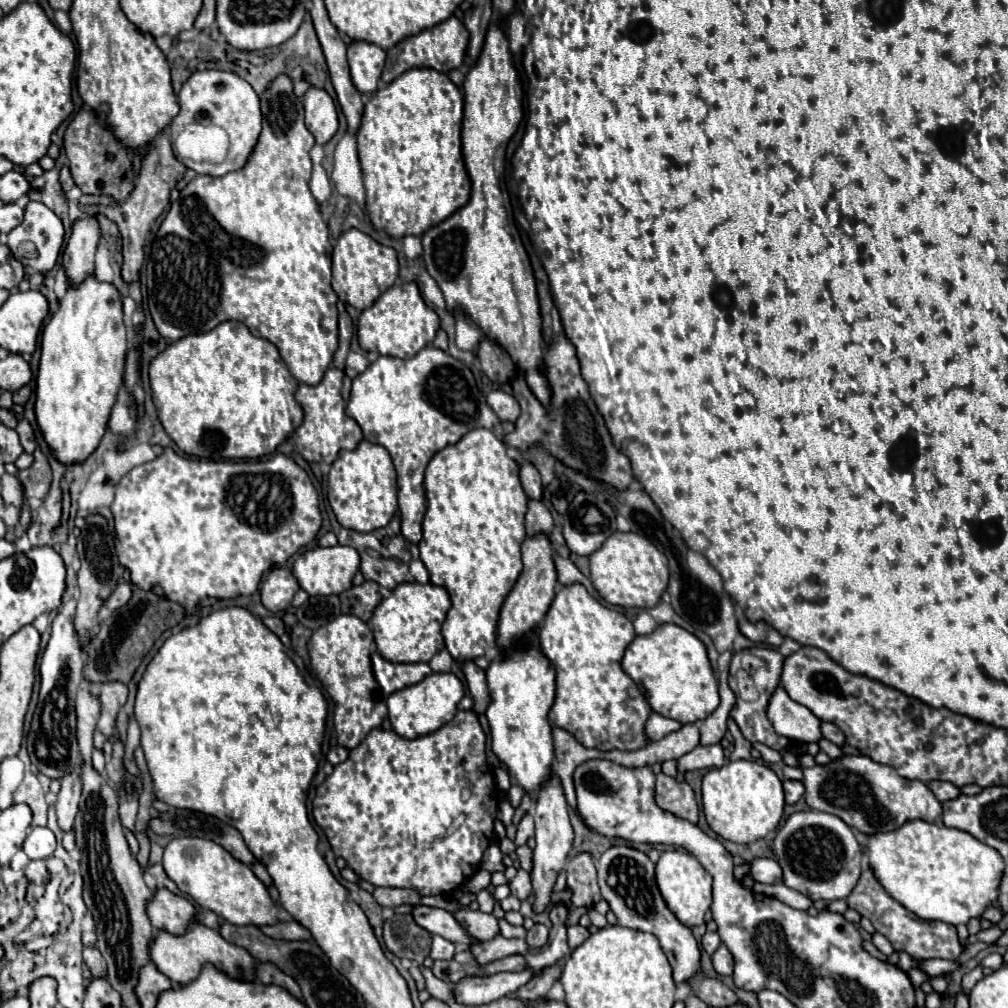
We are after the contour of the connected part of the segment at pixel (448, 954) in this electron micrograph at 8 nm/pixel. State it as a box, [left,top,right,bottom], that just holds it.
[429,936,455,960]

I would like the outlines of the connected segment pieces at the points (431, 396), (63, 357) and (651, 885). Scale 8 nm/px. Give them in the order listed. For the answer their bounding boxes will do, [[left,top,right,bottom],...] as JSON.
[[345,346,479,544],[35,274,127,464],[597,846,701,982]]

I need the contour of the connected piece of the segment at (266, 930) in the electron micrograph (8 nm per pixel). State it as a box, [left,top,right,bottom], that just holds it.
[261,920,311,940]

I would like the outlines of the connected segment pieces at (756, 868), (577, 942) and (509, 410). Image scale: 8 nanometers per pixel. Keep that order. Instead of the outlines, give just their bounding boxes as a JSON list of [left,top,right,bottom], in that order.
[[751,858,783,884],[567,924,587,951],[487,390,519,422]]

